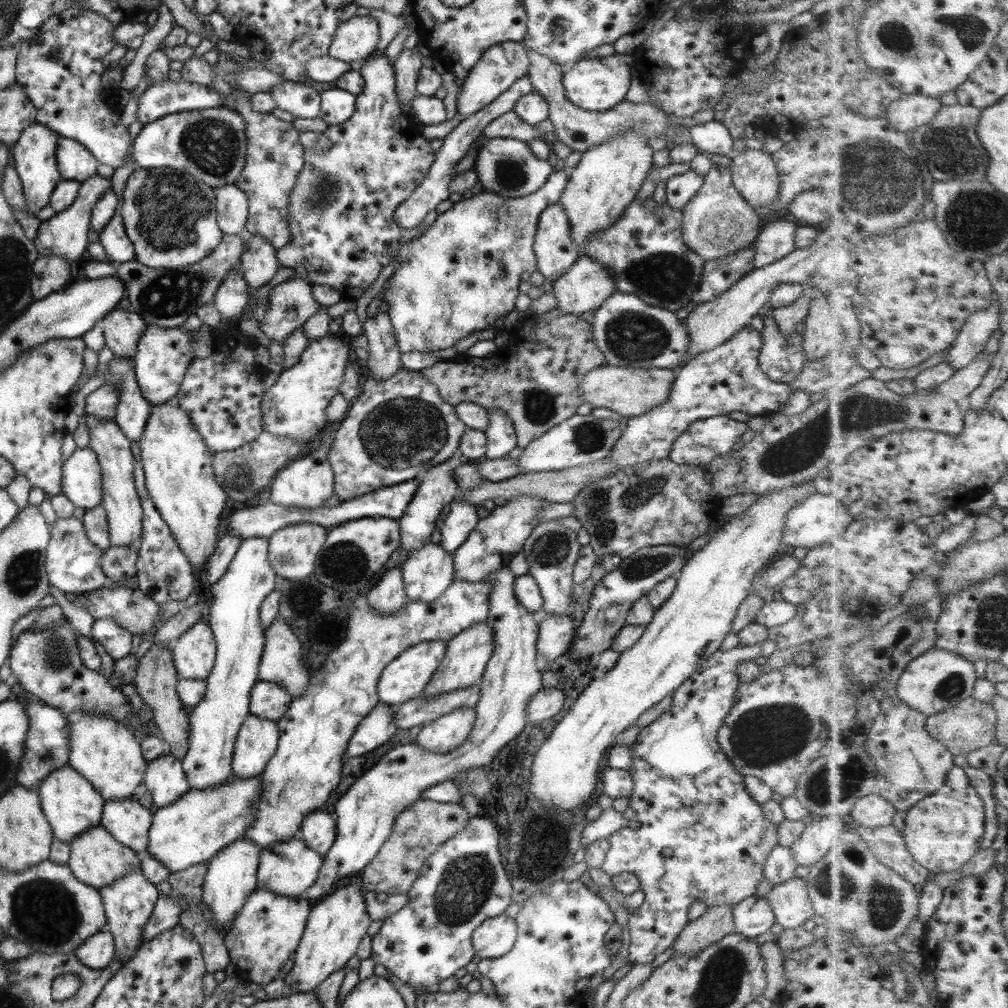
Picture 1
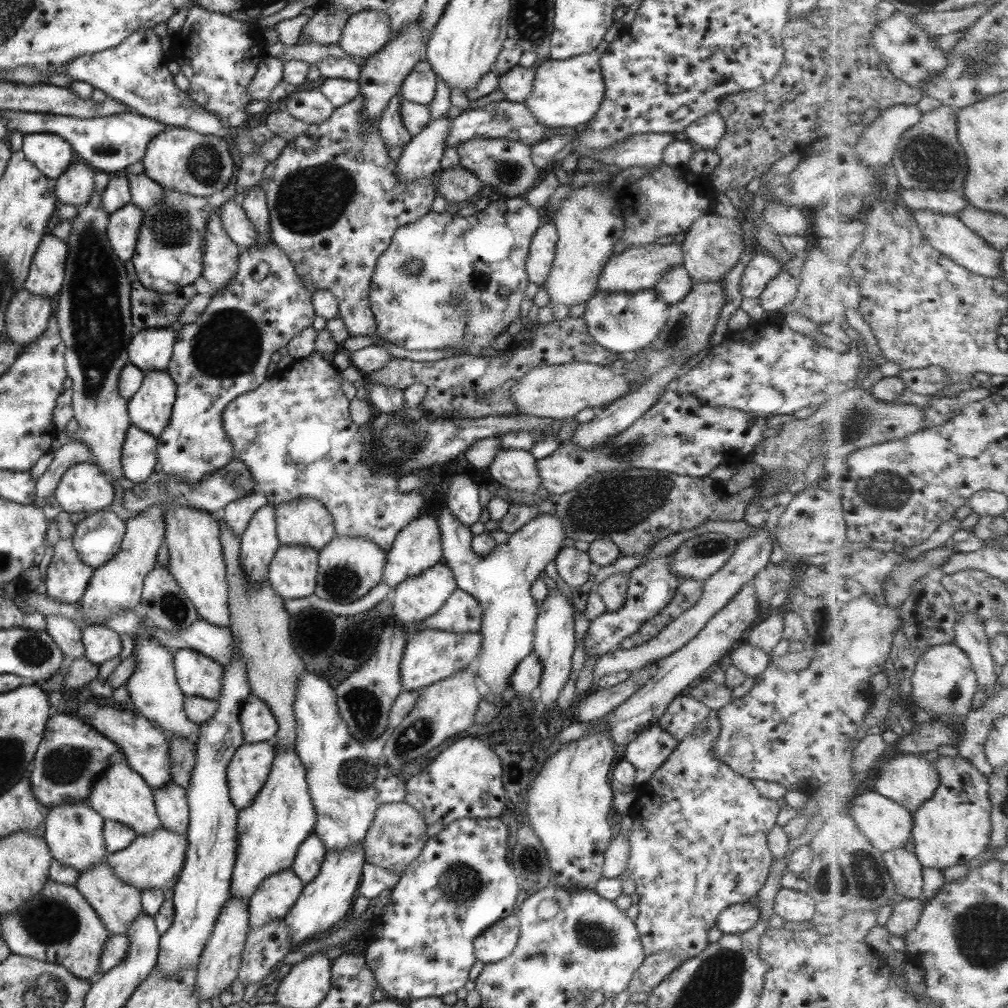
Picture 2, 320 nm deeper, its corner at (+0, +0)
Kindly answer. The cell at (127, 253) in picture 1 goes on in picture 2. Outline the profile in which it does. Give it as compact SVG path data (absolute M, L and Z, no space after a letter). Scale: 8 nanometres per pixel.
M131 203L108 214L106 235L119 260L129 260L133 256L141 219L142 210Z

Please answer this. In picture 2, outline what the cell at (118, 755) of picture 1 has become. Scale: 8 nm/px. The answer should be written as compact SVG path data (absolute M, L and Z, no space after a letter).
M123 760L110 763L101 775L97 775L95 783L89 787L89 797L86 802L103 821L119 822L133 830L136 836L151 834L159 829L160 823L154 808L152 790Z

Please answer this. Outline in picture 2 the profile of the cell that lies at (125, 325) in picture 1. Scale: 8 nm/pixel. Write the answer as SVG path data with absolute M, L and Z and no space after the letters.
M170 328L141 330L132 336L126 348L128 363L145 373L166 371L175 338Z

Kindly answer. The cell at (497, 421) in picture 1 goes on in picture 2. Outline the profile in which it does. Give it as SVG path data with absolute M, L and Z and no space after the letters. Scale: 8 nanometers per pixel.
M502 448L487 469L495 482L511 491L532 494L541 484L536 460L529 451Z

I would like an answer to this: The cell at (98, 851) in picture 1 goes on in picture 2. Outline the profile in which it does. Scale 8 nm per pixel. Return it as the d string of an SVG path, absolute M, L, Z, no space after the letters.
M105 860L95 866L91 866L89 870L83 870L83 872L79 873L74 887L97 914L97 917L101 920L101 925L105 927L105 931L109 933L109 936L125 934L125 931L129 929L129 925L142 912L140 892L136 888L121 882L112 873L112 870L107 867L107 861Z

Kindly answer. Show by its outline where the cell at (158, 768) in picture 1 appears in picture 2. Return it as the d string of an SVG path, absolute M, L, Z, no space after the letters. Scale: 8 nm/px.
M173 781L161 789L153 789L152 796L160 826L175 834L185 834L189 823L186 791Z

